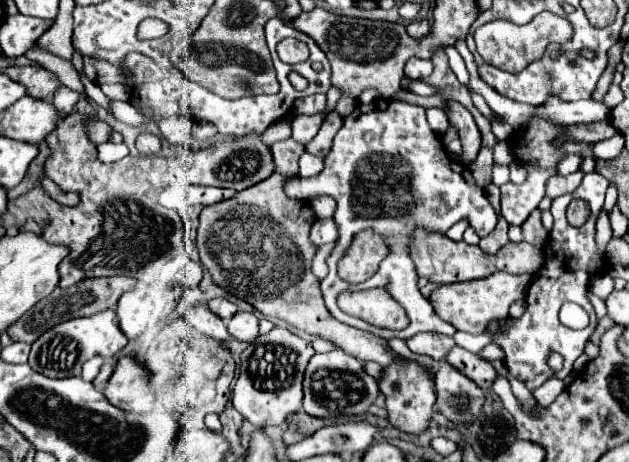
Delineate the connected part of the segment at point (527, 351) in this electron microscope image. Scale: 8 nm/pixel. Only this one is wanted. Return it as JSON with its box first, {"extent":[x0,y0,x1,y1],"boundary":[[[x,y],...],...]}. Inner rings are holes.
{"extent":[495,173,609,391],"boundary":[[[591,173],[591,175],[583,177],[581,185],[571,195],[561,195],[561,197],[553,199],[551,213],[553,213],[555,223],[553,223],[553,229],[549,233],[549,241],[543,249],[545,265],[541,267],[541,273],[533,275],[533,281],[529,285],[529,293],[525,299],[527,309],[519,319],[507,323],[505,335],[499,335],[495,339],[495,343],[505,351],[505,365],[509,367],[511,375],[521,379],[529,391],[543,385],[549,377],[565,379],[571,373],[575,359],[583,353],[585,343],[589,341],[589,337],[593,335],[593,331],[597,327],[597,317],[595,317],[593,305],[589,301],[589,281],[593,275],[605,271],[605,257],[599,253],[599,249],[595,245],[595,217],[599,215],[599,211],[603,207],[607,185],[609,185],[609,181],[605,181],[605,177],[601,177],[599,173]],[[575,199],[585,201],[589,211],[591,211],[589,219],[581,227],[571,227],[565,219],[567,205]],[[565,301],[579,303],[589,313],[591,321],[585,329],[573,331],[573,329],[561,325],[559,309]],[[551,351],[563,355],[563,369],[561,371],[553,371],[547,365],[547,357]]]}

